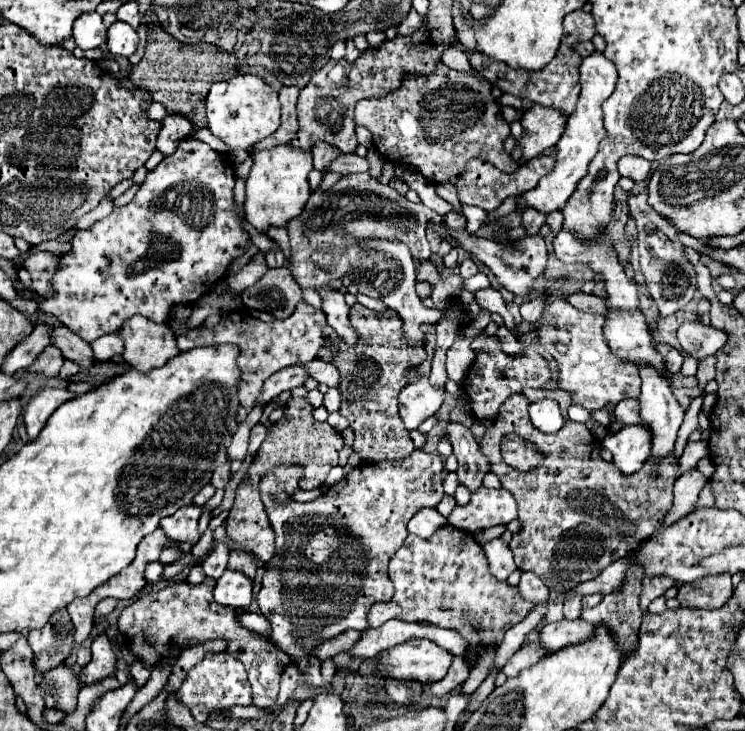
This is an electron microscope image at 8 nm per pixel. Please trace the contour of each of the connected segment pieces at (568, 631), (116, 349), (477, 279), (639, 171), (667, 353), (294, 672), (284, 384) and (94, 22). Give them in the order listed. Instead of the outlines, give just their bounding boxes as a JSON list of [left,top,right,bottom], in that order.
[[540,620,594,652],[92,334,124,362],[462,274,488,292],[618,156,650,182],[656,344,682,374],[265,664,301,711],[256,364,308,406],[74,12,106,50]]

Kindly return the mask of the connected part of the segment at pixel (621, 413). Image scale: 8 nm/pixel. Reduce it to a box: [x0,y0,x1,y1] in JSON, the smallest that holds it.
[614,400,640,424]

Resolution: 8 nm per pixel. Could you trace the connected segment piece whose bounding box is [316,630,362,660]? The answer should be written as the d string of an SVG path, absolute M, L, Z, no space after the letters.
M348 630L344 634L340 634L340 636L324 642L320 648L316 648L316 656L320 660L326 660L326 658L332 658L332 656L336 656L340 652L350 652L354 648L354 644L360 640L360 636L362 636L362 632Z

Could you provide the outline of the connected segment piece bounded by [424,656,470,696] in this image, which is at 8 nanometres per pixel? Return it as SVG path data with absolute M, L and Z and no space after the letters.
M455 656L448 670L448 674L446 674L440 682L426 684L426 686L424 686L424 694L430 694L430 696L444 696L444 694L456 690L458 686L462 686L464 680L468 678L468 672L470 672L470 670L468 670L468 666L464 664L464 660Z

